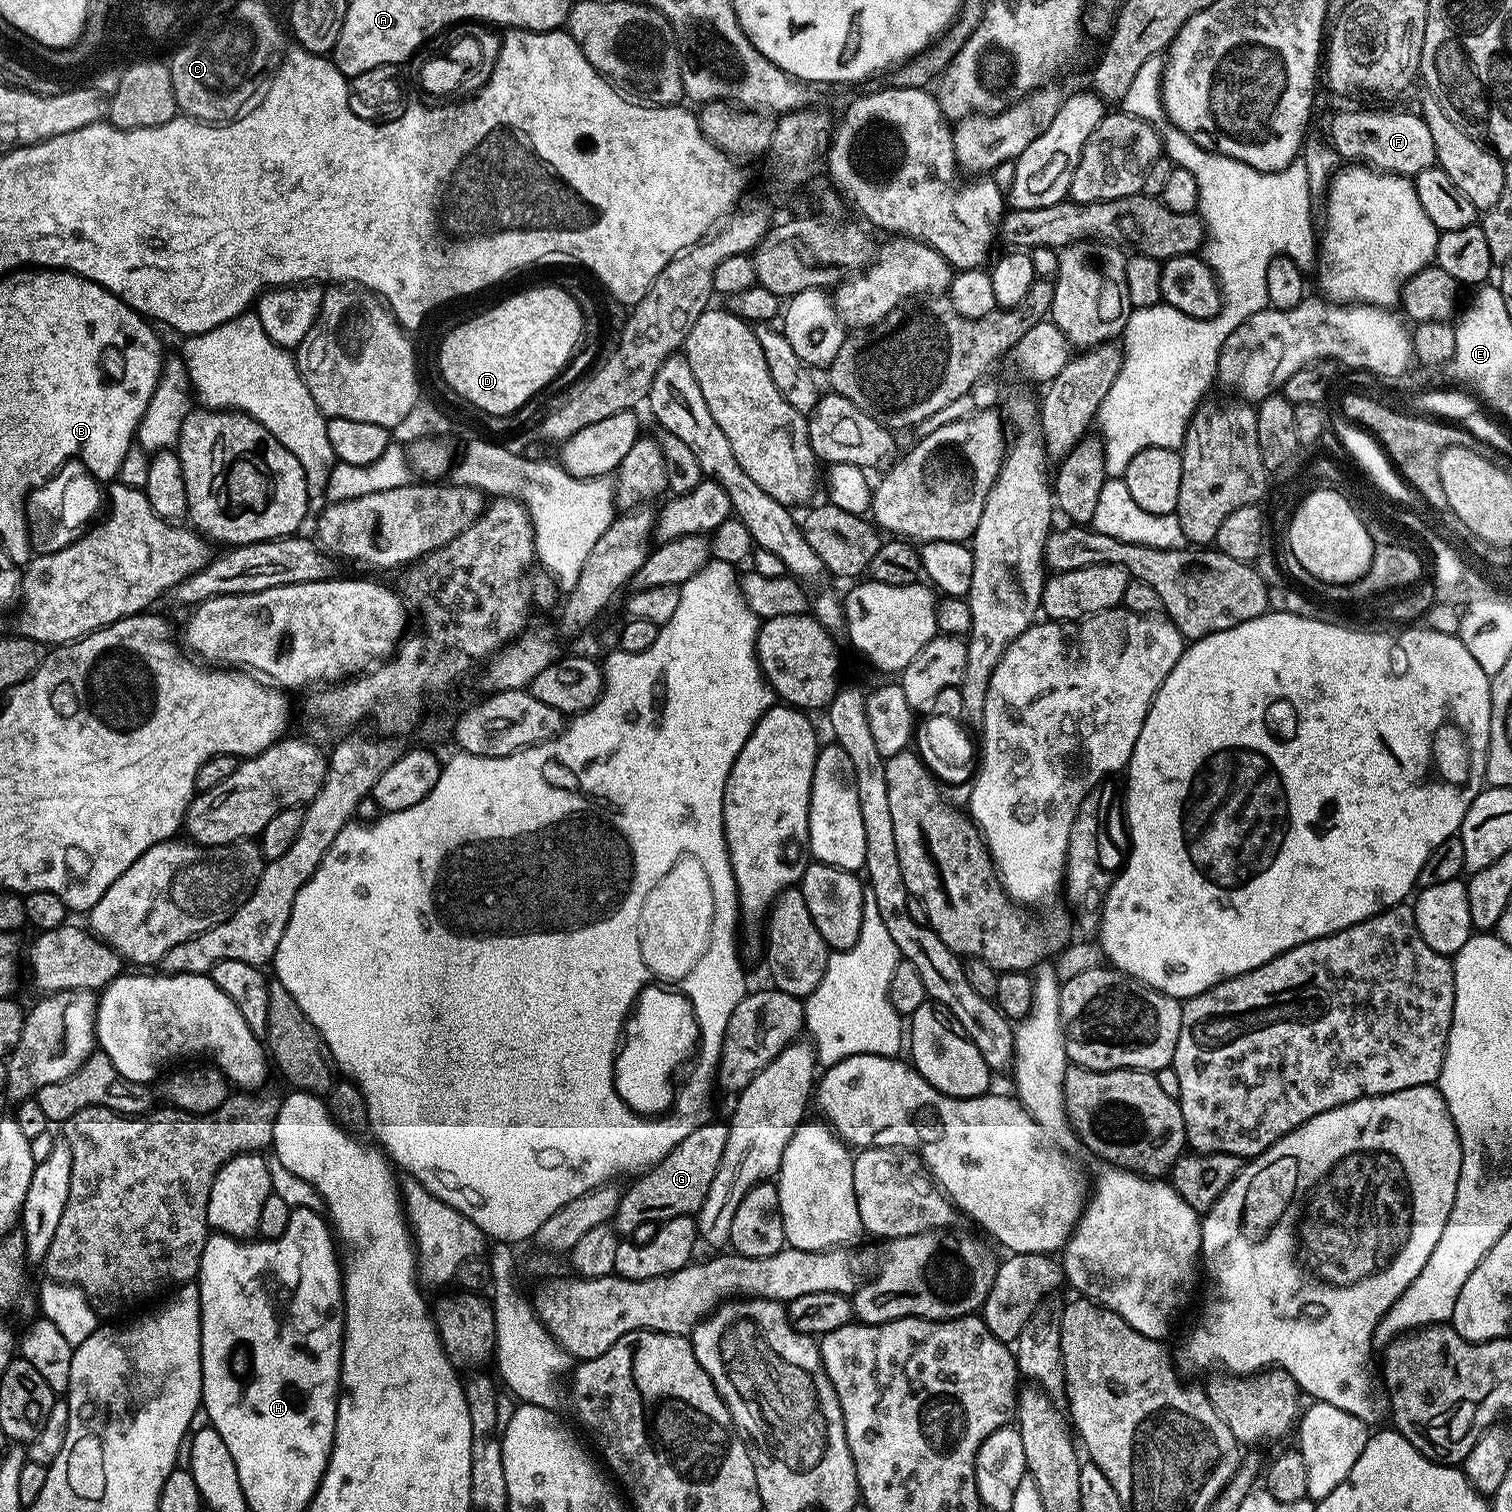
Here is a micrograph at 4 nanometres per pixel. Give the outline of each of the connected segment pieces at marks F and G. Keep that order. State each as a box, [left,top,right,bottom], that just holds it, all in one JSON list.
[[1328,112,1436,178],[614,1122,728,1234]]

